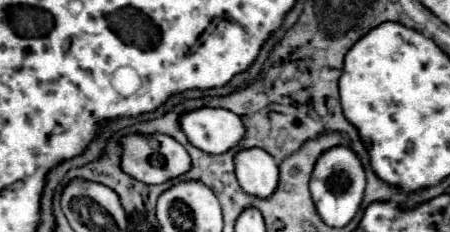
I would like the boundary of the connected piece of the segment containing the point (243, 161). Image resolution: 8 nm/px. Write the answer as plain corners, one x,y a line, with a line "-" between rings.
261,148
241,150
235,158
235,174
245,194
269,198
279,184
279,166
273,156

